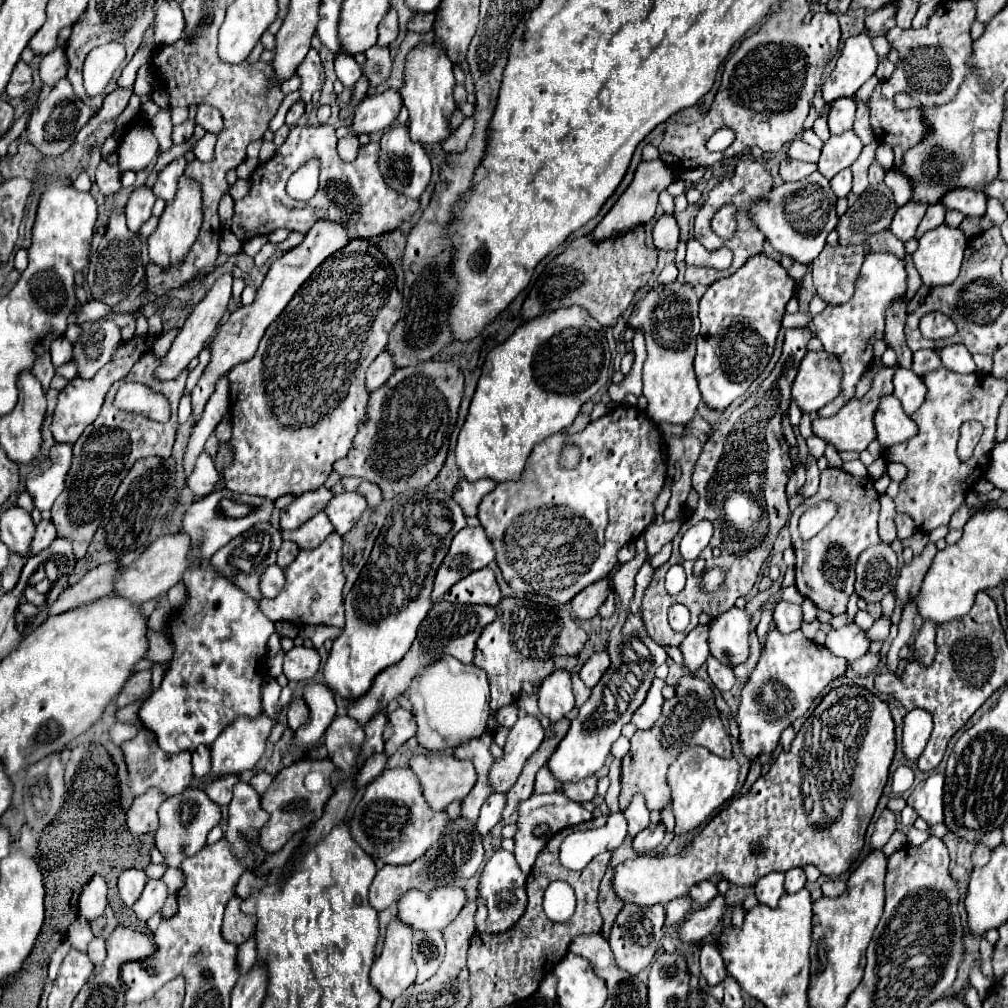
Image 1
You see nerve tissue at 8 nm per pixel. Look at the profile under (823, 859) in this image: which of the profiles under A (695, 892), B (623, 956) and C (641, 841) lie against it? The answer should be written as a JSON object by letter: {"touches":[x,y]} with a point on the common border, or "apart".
{"A":{"touches":[695,883]},"B":{"touches":[643,905]},"C":{"touches":[643,852]}}

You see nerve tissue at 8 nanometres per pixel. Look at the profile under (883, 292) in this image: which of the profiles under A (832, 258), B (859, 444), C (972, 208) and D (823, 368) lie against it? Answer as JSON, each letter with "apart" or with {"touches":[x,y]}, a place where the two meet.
{"A":{"touches":[854,284]},"B":{"touches":[838,410]},"C":"apart","D":{"touches":[841,379]}}

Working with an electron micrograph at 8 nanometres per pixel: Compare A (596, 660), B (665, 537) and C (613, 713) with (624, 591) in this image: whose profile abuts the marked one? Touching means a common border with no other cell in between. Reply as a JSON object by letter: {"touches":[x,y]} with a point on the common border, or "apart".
{"A":"apart","B":{"touches":[645,545]},"C":{"touches":[634,587]}}

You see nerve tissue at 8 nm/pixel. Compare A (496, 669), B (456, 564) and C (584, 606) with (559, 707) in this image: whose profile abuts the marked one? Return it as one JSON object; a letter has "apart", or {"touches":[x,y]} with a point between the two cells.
{"A":{"touches":[547,677]},"B":"apart","C":"apart"}

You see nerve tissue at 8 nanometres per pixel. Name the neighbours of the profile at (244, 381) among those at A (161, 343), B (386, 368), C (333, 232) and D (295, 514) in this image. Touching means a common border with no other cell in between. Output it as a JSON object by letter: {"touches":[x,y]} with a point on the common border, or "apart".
{"A":"apart","B":{"touches":[369,367]},"C":{"touches":[285,306]},"D":{"touches":[310,490]}}

